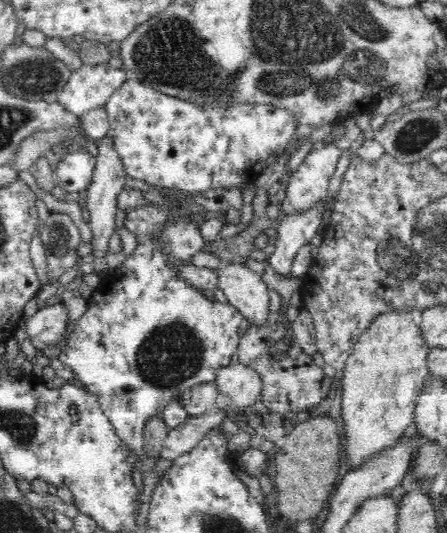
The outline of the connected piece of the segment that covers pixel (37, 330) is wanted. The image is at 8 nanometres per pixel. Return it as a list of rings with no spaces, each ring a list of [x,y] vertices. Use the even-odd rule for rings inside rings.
[[[63,303],[45,306],[25,320],[38,350],[57,347],[67,337],[69,309]]]

